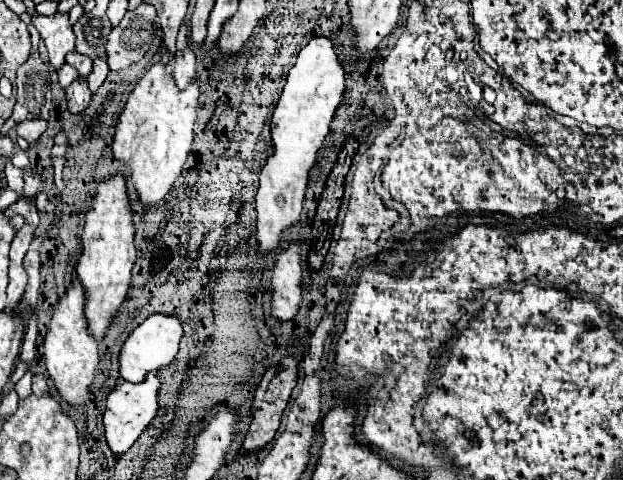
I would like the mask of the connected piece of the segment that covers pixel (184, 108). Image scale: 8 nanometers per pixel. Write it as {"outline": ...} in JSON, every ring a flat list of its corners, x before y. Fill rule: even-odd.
{"outline":[[157,63,135,85,125,103,125,109,119,115,115,139,111,145,113,159,131,169,131,179,137,189,139,203,145,211,157,205,181,175,193,141,197,97,197,83,191,83,185,91,181,91,173,83,173,75,169,69,165,69,165,63]]}

